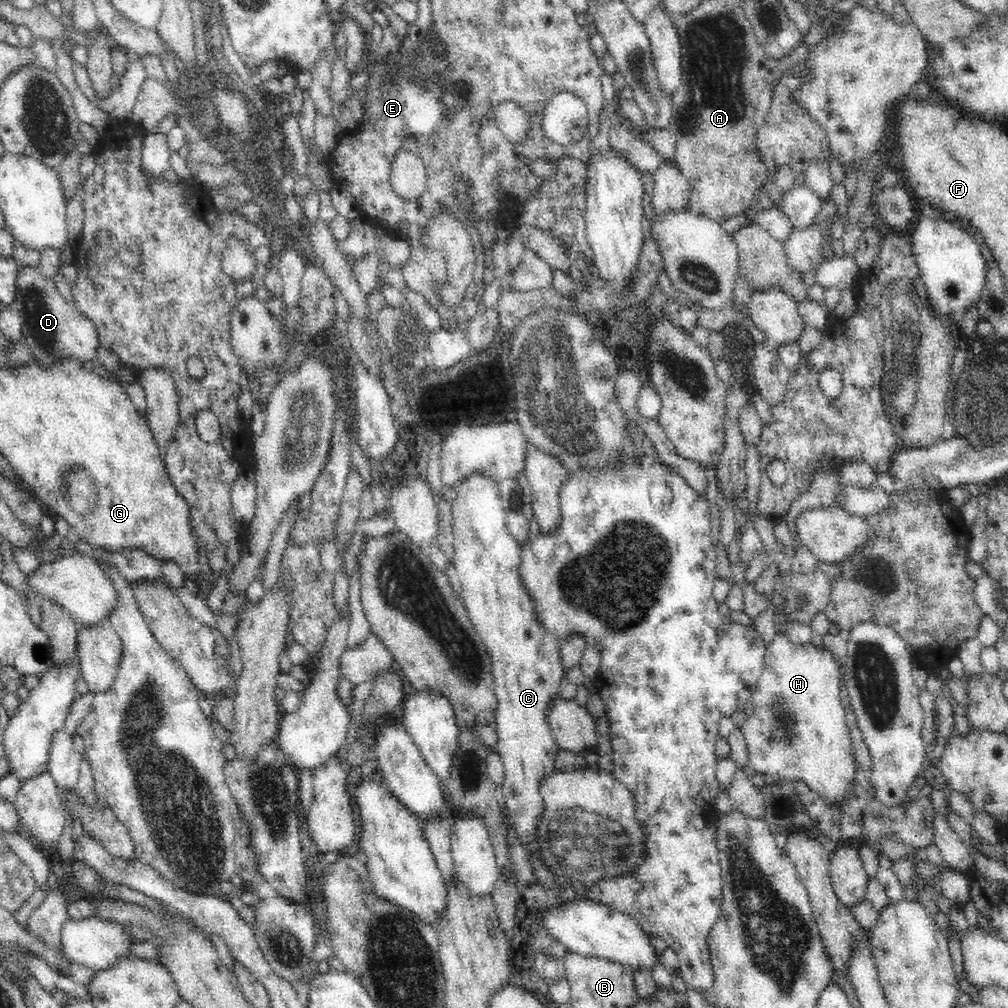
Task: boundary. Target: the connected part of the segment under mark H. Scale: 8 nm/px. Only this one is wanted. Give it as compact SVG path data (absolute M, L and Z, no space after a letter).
M777 633L765 646L763 668L754 692L745 706L746 720L742 724L748 748L749 769L760 772L768 780L784 778L802 782L830 809L849 807L856 779L856 752L850 738L846 708L842 708L842 686L845 680L842 662L822 646L794 643Z

